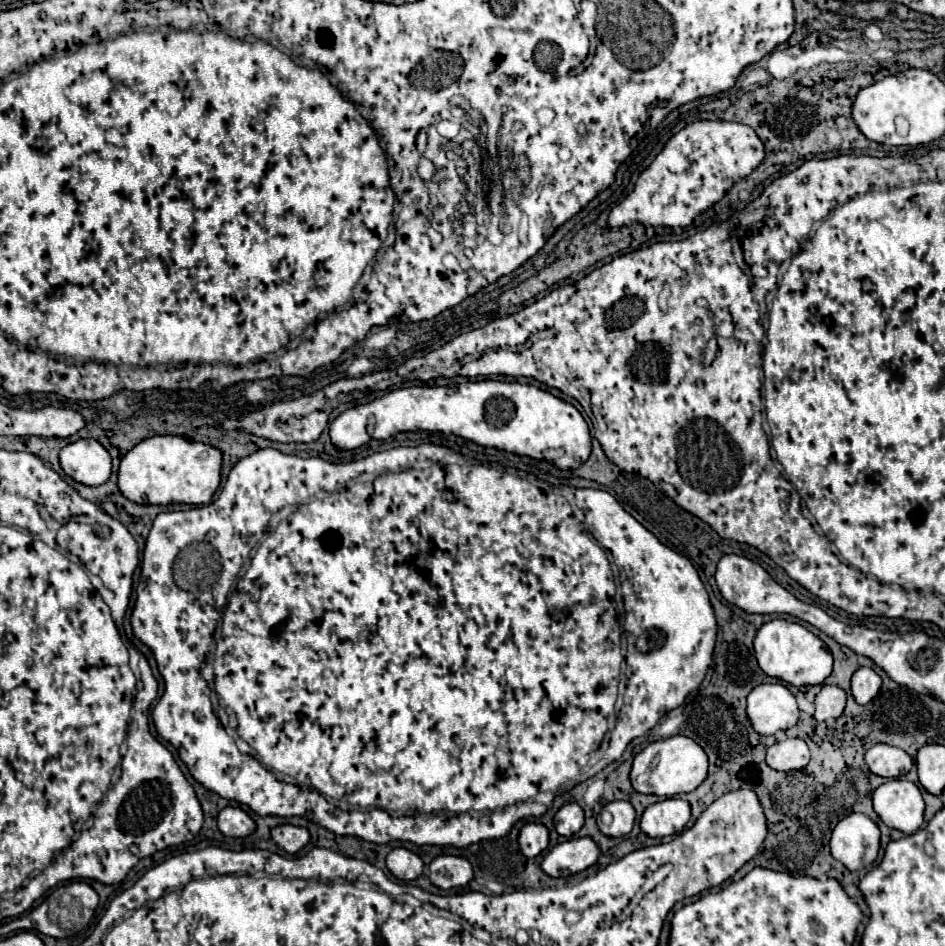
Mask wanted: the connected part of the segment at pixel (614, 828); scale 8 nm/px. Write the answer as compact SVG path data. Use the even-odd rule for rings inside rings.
M614 800L614 802L608 802L604 806L606 812L612 814L612 822L606 824L602 818L598 818L598 828L602 834L606 836L624 836L632 830L634 826L634 806L626 800Z

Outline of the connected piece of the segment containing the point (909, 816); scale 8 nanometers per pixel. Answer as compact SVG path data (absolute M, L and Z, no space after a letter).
M888 780L872 794L874 810L882 822L904 834L914 834L924 820L920 788L908 780Z

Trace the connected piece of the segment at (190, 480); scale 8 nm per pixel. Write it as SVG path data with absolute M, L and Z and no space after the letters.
M150 436L120 462L118 488L136 504L208 504L220 486L222 452L216 446L184 436Z

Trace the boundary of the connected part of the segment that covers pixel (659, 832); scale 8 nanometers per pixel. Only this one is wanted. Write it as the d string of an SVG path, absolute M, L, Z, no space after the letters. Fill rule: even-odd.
M666 798L644 810L640 828L650 838L664 838L682 832L688 820L690 820L688 802L680 798Z

